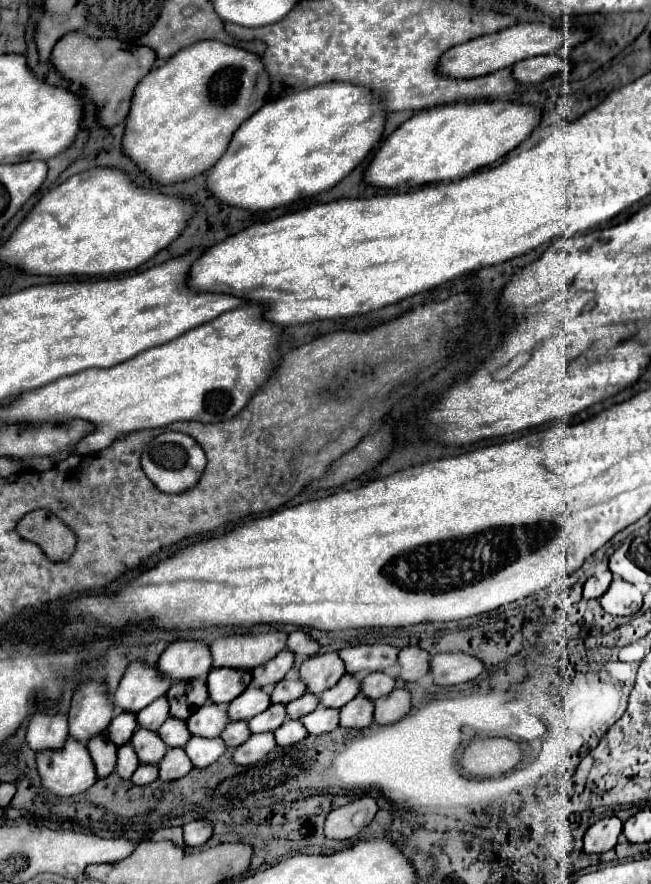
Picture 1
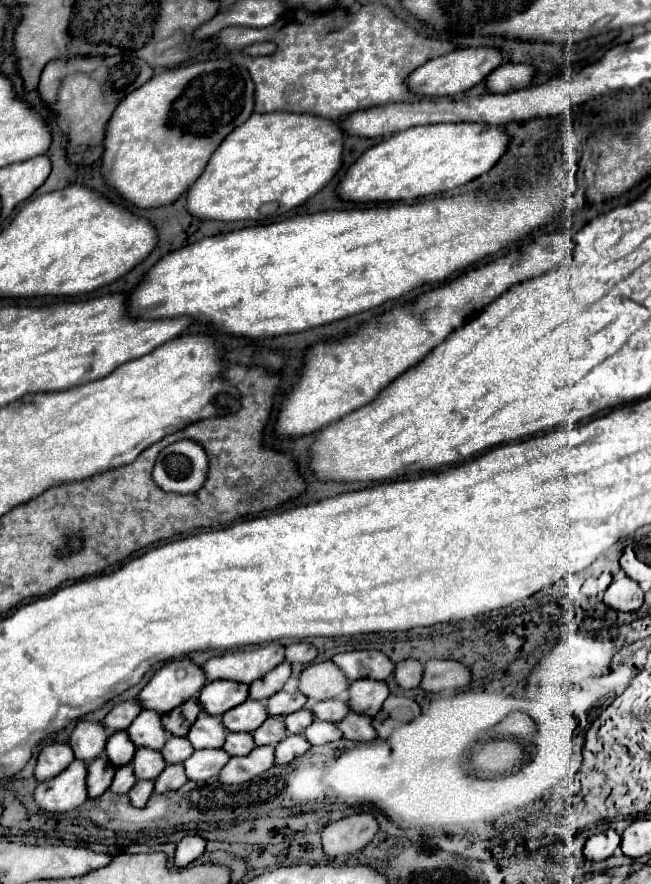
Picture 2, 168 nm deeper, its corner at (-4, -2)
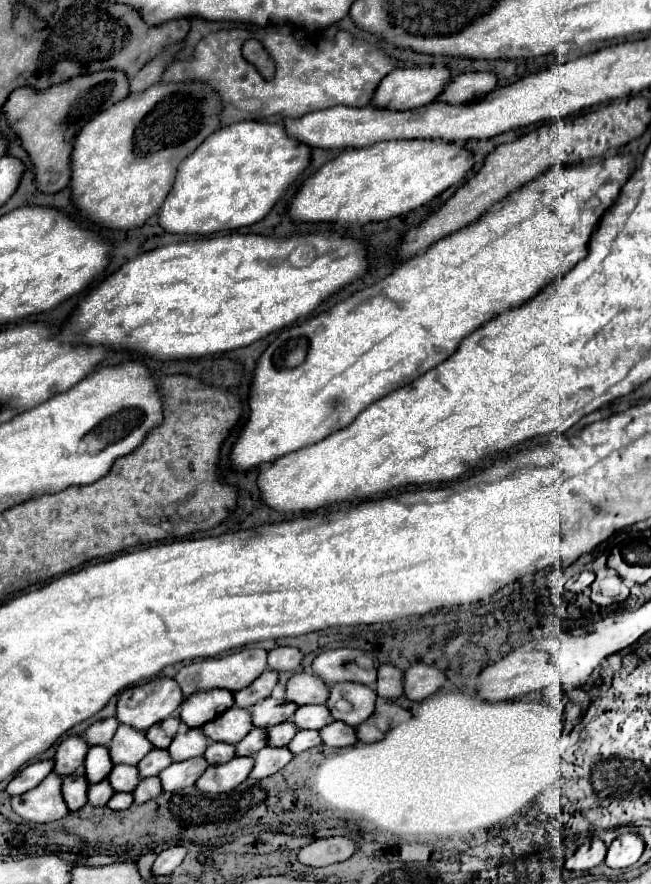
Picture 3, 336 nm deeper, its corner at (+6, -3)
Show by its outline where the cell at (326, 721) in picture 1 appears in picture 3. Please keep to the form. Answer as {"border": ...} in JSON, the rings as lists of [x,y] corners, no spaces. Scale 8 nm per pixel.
{"border":[[[299,730],[293,738],[293,742],[289,742],[289,750],[293,750],[293,754],[301,754],[301,752],[321,746],[321,744],[323,744],[323,740],[317,730]]]}

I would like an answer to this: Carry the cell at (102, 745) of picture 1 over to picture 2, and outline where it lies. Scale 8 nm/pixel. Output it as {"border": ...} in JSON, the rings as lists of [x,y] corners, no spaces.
{"border":[[[105,755],[97,757],[91,765],[87,765],[87,797],[89,799],[101,797],[109,789],[113,775],[115,775],[115,769]]]}

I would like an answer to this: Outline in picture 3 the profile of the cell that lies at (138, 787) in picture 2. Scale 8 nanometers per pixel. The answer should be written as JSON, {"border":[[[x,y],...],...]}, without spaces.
{"border":[[[115,792],[113,798],[107,802],[107,806],[113,808],[113,810],[127,810],[131,804],[133,804],[131,792]]]}

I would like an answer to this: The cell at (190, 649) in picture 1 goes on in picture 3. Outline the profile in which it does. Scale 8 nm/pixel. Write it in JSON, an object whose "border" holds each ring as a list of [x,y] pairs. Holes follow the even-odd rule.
{"border":[[[155,678],[133,690],[127,688],[121,692],[117,702],[117,720],[137,730],[147,730],[149,726],[169,718],[181,702],[183,692],[173,678]],[[133,694],[143,694],[145,698],[135,704]]]}

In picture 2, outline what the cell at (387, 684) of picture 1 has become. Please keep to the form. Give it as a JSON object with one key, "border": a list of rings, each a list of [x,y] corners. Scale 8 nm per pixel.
{"border":[[[353,681],[349,685],[347,705],[355,713],[375,717],[375,713],[379,713],[387,695],[389,695],[389,689],[387,689],[387,683],[383,681]]]}

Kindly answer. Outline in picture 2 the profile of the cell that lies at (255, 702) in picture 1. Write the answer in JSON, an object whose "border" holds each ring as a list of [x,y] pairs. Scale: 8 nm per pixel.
{"border":[[[247,699],[243,705],[237,705],[235,709],[223,713],[223,725],[227,731],[235,733],[253,733],[257,727],[263,725],[267,719],[267,709],[263,701]]]}

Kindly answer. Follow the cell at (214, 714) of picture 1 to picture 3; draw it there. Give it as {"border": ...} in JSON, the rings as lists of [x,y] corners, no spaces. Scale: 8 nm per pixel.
{"border":[[[181,724],[179,732],[175,734],[169,752],[173,754],[175,762],[187,760],[187,758],[195,758],[195,756],[203,756],[205,750],[209,746],[209,738],[205,738],[203,728],[191,728]]]}

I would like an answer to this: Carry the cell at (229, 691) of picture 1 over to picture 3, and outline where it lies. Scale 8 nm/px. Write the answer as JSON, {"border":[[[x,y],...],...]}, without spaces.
{"border":[[[201,690],[191,694],[181,706],[181,722],[187,726],[203,726],[233,706],[233,692],[229,690]]]}

